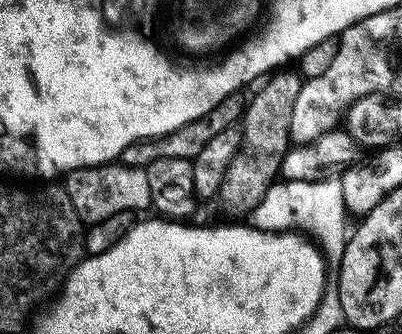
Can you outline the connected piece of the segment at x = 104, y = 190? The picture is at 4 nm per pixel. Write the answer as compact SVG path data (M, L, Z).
M123 161L102 163L98 167L83 167L77 171L69 171L63 176L62 186L70 197L70 205L74 205L78 217L88 225L106 221L106 217L114 217L114 213L127 211L143 213L144 210L152 207L147 170L142 167L129 167Z

